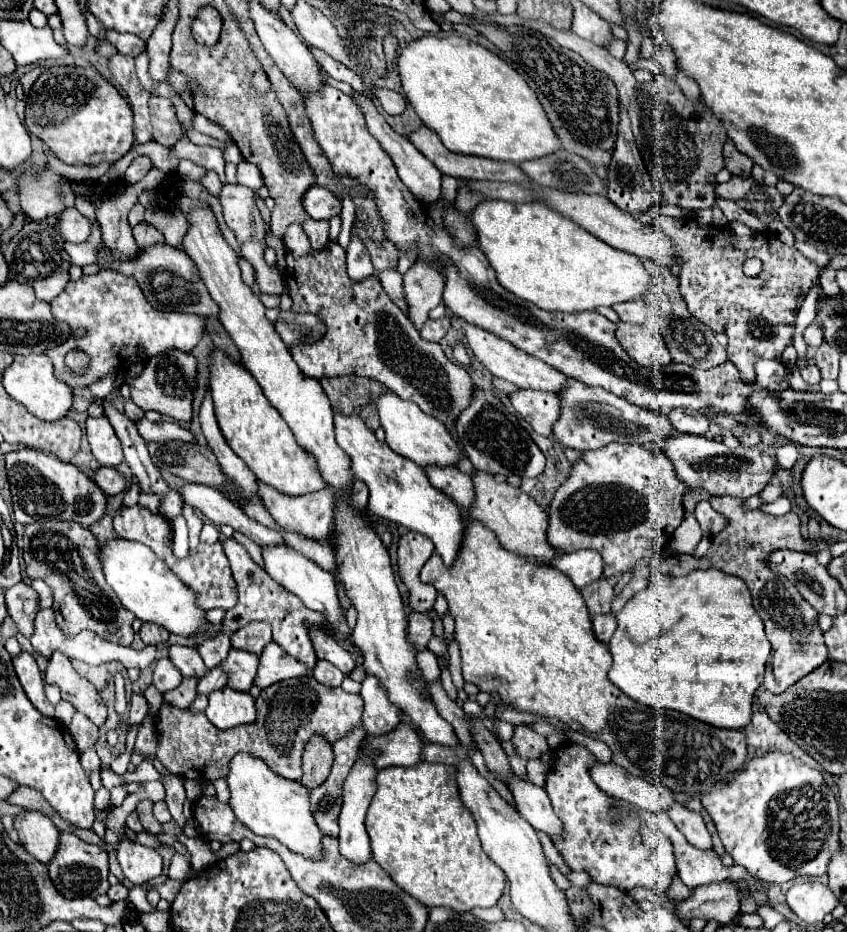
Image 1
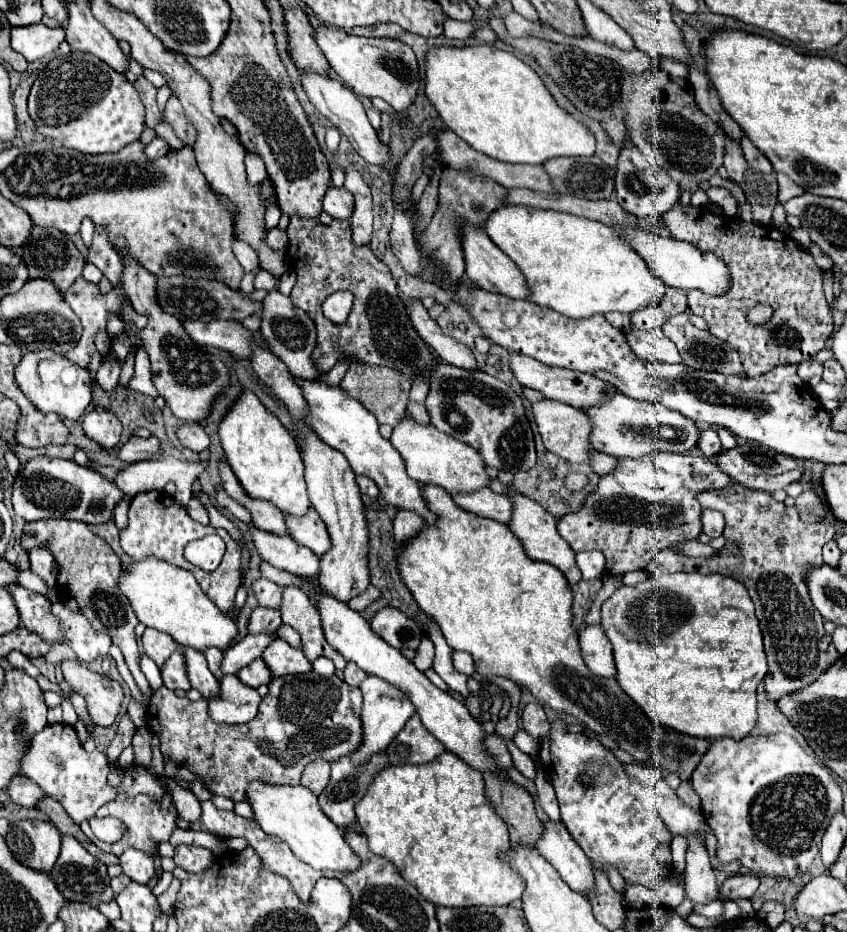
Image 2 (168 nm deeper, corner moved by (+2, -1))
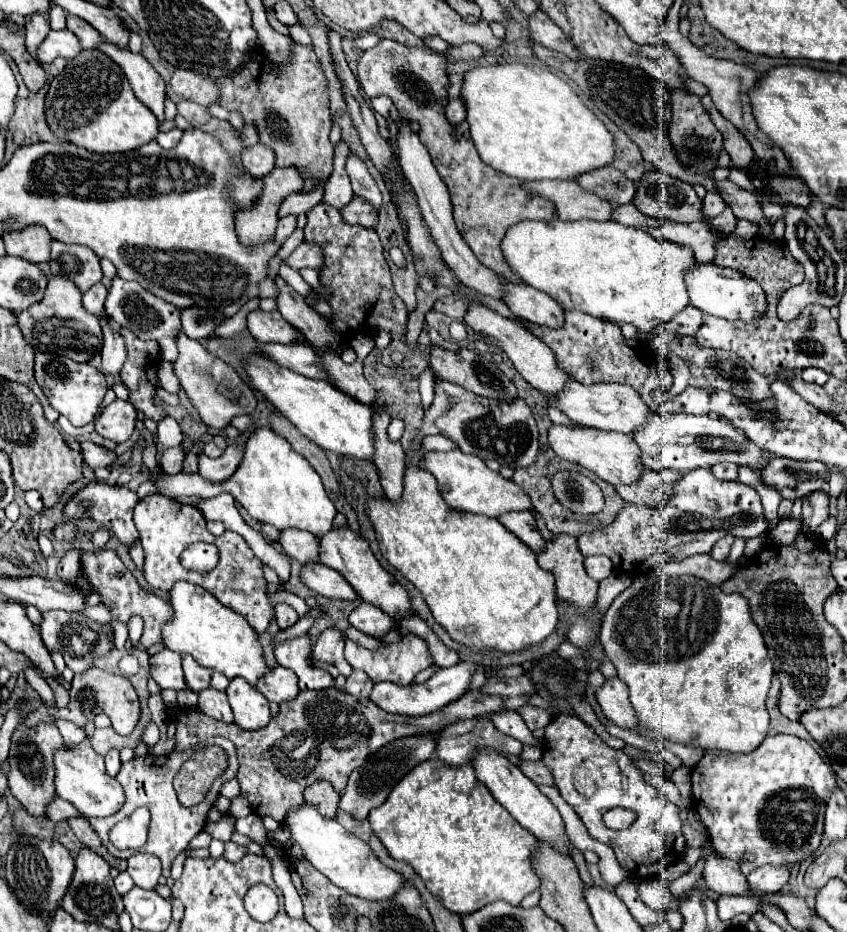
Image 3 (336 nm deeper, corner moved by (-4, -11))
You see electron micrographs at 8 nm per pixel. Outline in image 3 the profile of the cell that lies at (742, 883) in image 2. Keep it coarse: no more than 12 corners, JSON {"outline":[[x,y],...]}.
{"outline":[[757,867],[749,877],[755,893],[777,893],[789,881],[787,867]]}

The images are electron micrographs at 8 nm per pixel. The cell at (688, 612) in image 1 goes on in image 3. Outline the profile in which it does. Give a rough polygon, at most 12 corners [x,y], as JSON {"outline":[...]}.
{"outline":[[637,575],[601,643],[641,727],[749,753],[773,665],[741,595]]}

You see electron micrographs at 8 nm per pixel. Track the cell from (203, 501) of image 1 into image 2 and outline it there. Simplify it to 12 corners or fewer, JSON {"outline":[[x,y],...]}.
{"outline":[[251,525],[259,555],[277,569],[315,581],[319,557],[291,537]]}

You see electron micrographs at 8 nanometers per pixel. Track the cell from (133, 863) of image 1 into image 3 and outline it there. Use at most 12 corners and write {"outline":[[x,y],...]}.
{"outline":[[147,853],[127,859],[127,873],[141,889],[155,889],[161,863]]}

